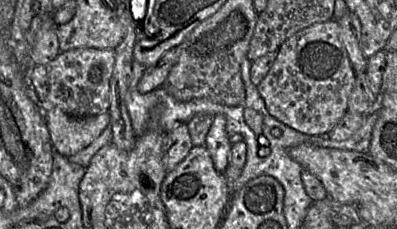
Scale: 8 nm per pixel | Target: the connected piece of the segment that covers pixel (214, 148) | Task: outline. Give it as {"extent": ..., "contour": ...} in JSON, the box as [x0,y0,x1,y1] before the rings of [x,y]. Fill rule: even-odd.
{"extent":[206,114,231,173],"contour":[[[222,114],[213,116],[211,127],[206,136],[206,148],[216,169],[221,173],[224,173],[230,164],[231,146],[225,116]]]}

